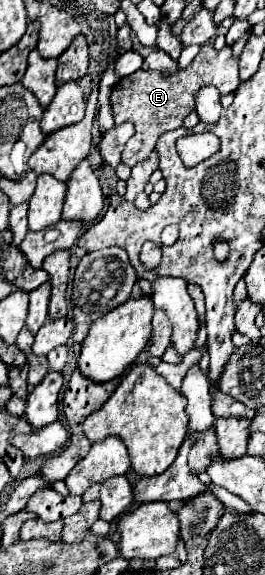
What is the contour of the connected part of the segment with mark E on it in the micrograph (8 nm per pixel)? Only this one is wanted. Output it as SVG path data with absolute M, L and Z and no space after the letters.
M203 44L195 60L173 76L163 76L161 72L137 70L135 74L123 78L109 96L115 124L117 126L123 122L135 124L135 136L131 136L129 144L123 150L123 158L121 158L123 164L135 166L143 162L143 158L149 158L157 138L163 132L181 128L183 120L191 112L195 112L195 98L203 86L215 86L219 94L231 94L241 82L237 62L239 60L231 54L229 46L225 46L223 50L215 50L211 44Z

